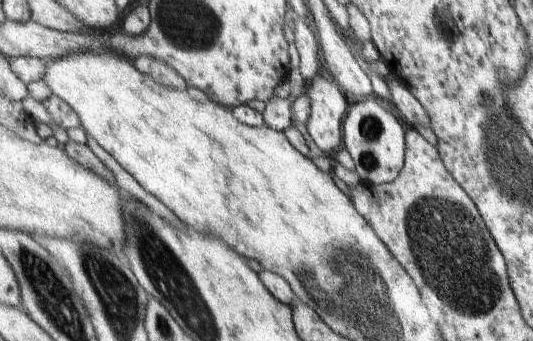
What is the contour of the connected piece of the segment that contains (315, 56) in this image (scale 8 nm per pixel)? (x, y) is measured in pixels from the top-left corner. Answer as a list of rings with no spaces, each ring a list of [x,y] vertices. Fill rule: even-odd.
[[[298,18],[294,22],[293,42],[300,56],[300,73],[306,83],[309,83],[317,74],[320,66],[320,46],[312,28]]]

